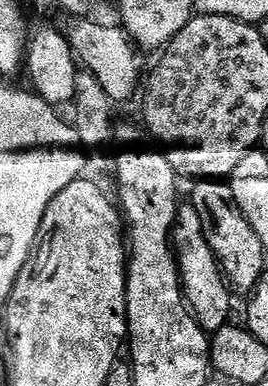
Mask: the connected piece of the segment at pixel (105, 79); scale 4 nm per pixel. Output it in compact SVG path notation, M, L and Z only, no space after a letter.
M80 18L73 21L76 23L66 30L67 38L70 45L76 48L77 57L81 60L83 67L97 78L105 94L113 102L120 104L135 94L137 86L139 89L143 77L141 51L121 27L114 28L98 22L86 21L90 20Z

